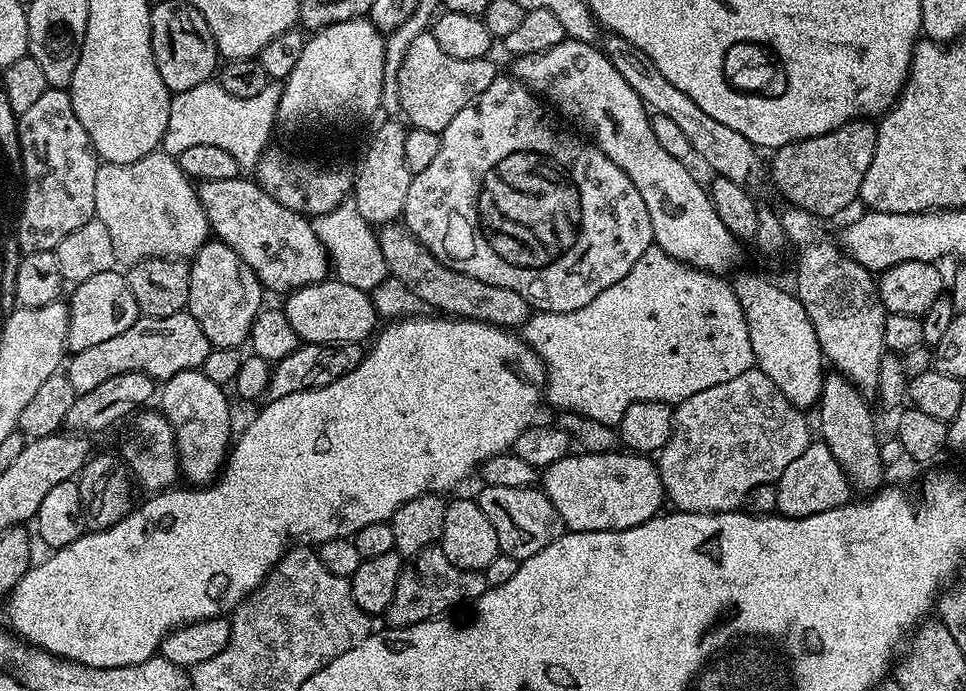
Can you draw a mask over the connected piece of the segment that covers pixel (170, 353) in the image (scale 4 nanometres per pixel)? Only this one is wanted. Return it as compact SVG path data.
M187 310L169 316L141 315L130 330L122 330L122 334L109 338L107 342L98 342L98 346L72 352L66 364L66 375L77 394L102 386L102 382L106 382L106 378L114 378L114 374L127 372L141 372L163 382L191 368L203 369L212 350L212 343L206 334L202 334L202 326L198 326Z

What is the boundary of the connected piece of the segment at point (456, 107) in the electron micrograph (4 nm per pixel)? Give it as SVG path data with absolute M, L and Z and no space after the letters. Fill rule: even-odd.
M417 31L410 50L406 50L406 58L402 58L402 70L398 70L398 98L402 102L403 119L418 130L444 132L453 118L496 80L498 69L490 61L488 58L450 58L450 54L438 46L431 31Z

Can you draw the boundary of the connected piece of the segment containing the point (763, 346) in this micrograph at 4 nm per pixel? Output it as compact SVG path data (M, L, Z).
M739 271L732 285L745 311L750 330L753 359L768 378L791 401L793 407L808 410L819 403L826 366L813 323L795 293L772 284L754 272Z

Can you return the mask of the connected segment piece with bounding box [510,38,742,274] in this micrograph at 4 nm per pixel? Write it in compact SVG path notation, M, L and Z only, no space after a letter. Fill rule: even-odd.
M566 38L550 50L515 57L511 63L510 72L515 79L547 101L557 113L560 111L572 120L580 119L596 147L634 182L650 214L655 247L670 254L670 258L704 272L728 274L731 268L741 267L741 241L722 226L722 218L714 210L705 185L703 188L696 181L685 161L670 158L658 138L654 138L649 109L596 44Z

